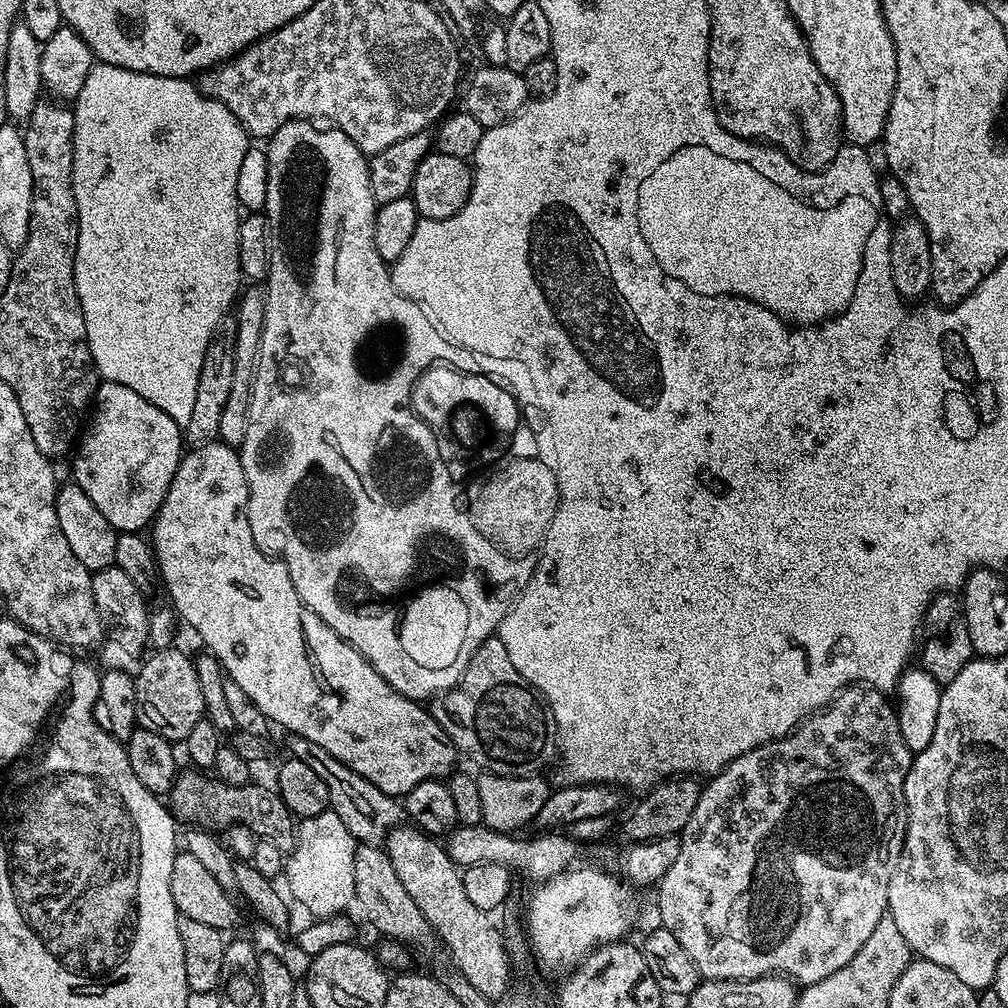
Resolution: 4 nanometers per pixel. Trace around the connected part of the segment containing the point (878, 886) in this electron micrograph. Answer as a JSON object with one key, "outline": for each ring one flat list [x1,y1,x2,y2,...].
{"outline":[[861,682,858,684,849,684,848,687,842,689,832,699,832,703,827,708,821,708,819,712,813,712,789,736,783,736,781,740,775,740,774,742,766,742,762,746,758,746,754,750,742,754,742,758,734,758,734,762,730,762,722,771,715,773,701,787,698,806,694,806,694,814,690,814,690,822,686,822,686,826,678,833,680,838,678,859,674,862,674,866,670,866,670,870,666,870,666,874,660,880,655,892,657,891,656,904,660,907,659,923,666,930,670,930,670,934,674,934,674,938,678,938,678,946,682,946,682,950,686,950,686,954,690,954,694,966,698,966,700,975,704,980,753,980,759,976,783,974,800,986,817,984,818,982,822,982,822,978,830,978,830,974,834,974,834,970,842,970,842,966,846,966,846,962,850,962,850,958,854,958,854,954,858,954,858,950,862,950,863,944,866,943,866,938,870,938,870,933,874,930,874,926,878,926,878,922,882,922,882,918,888,911,890,878,894,874,894,866,898,866,898,858,904,849,904,835,908,829,908,803,904,797,904,783,906,782,906,774,910,770,913,759,914,754,908,749,906,742,902,742,902,730,898,726,896,709,890,703,889,697,877,690,877,688]]}

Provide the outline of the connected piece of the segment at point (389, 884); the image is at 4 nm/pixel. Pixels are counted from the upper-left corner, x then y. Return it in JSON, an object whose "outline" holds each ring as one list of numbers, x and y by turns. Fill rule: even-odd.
{"outline":[[357,843,354,854,354,890,358,908,360,904,365,918,382,935,389,936,389,941,413,946,412,944,420,944,430,936,426,918,422,918,422,910,418,910,418,905,410,898,410,893,402,887,398,873,394,871,394,866,383,847]]}

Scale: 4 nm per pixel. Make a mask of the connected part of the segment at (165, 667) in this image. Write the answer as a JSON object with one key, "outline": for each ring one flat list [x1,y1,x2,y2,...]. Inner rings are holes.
{"outline":[[169,646,151,653,152,656,135,673,135,693,140,712,137,723,167,740,182,742,205,717,205,702,193,659,176,647]]}

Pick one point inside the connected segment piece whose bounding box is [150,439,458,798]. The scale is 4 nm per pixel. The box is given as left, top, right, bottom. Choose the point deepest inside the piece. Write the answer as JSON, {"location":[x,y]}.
{"location":[242,602]}

